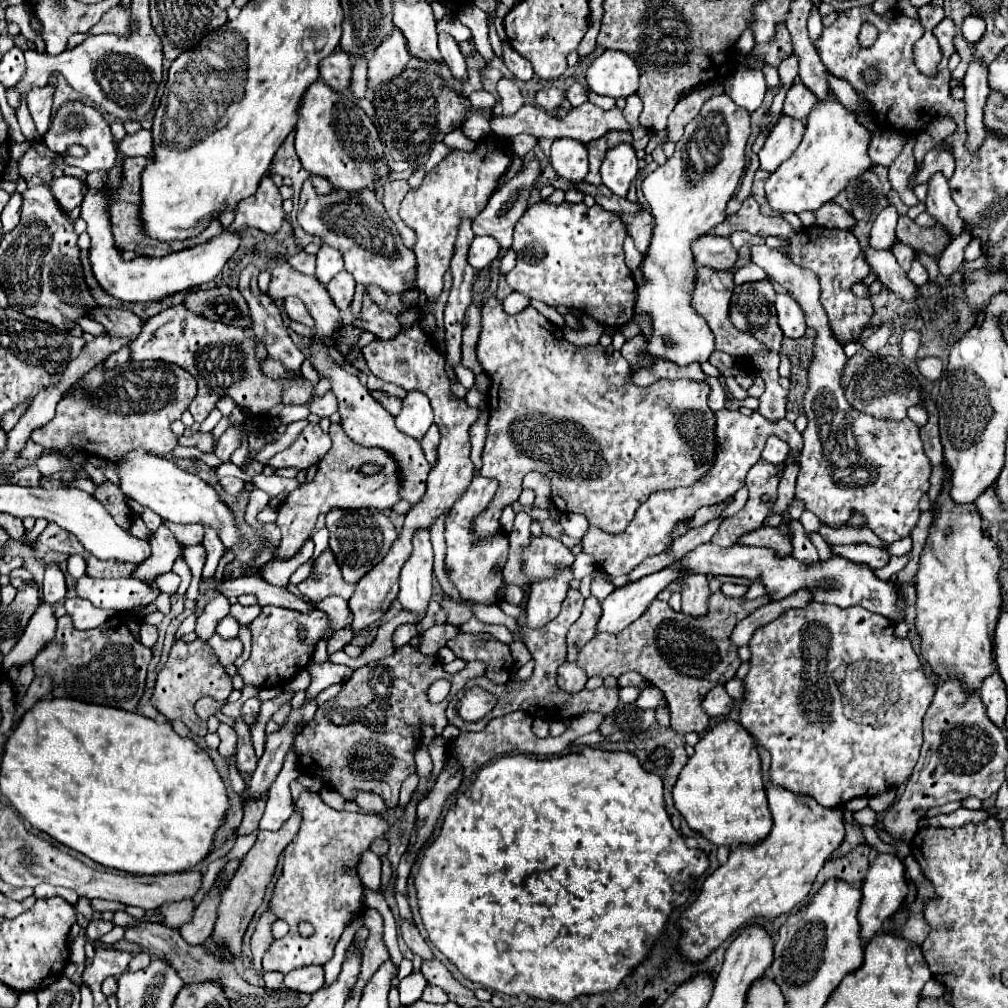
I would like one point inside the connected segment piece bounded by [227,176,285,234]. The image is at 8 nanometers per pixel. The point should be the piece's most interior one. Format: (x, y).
(264, 211)

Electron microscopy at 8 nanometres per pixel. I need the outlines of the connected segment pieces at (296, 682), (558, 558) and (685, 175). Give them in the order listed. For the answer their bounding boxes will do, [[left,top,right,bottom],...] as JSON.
[[283,670,311,692],[523,536,575,582],[635,94,749,368]]

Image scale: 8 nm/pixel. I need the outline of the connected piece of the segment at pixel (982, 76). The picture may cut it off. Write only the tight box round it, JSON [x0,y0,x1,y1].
[963,58,989,152]

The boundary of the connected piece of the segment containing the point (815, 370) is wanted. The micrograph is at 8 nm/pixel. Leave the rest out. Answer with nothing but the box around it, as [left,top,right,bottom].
[751,246,931,542]

